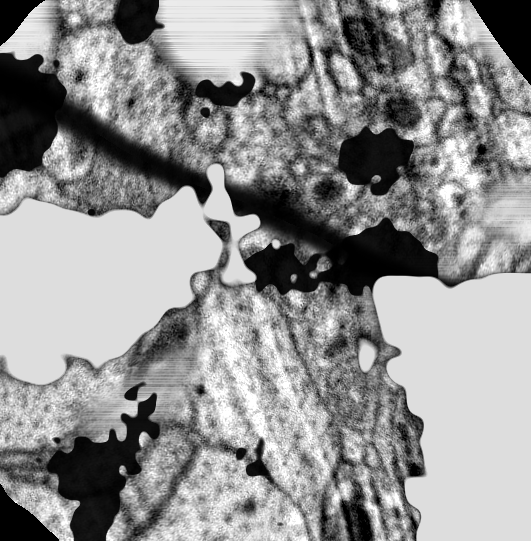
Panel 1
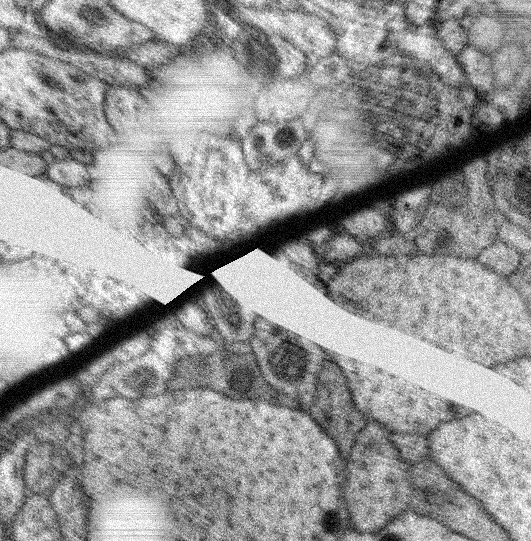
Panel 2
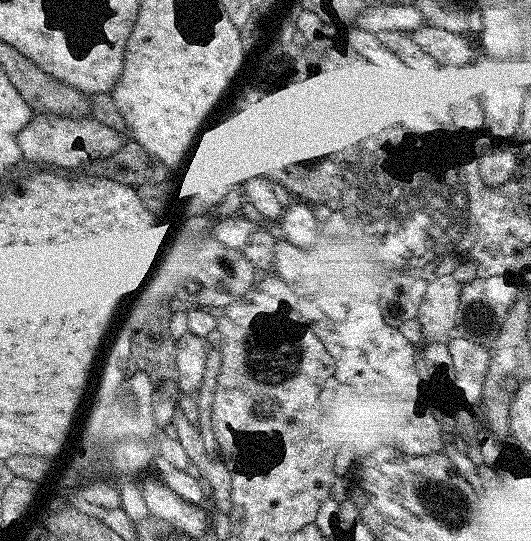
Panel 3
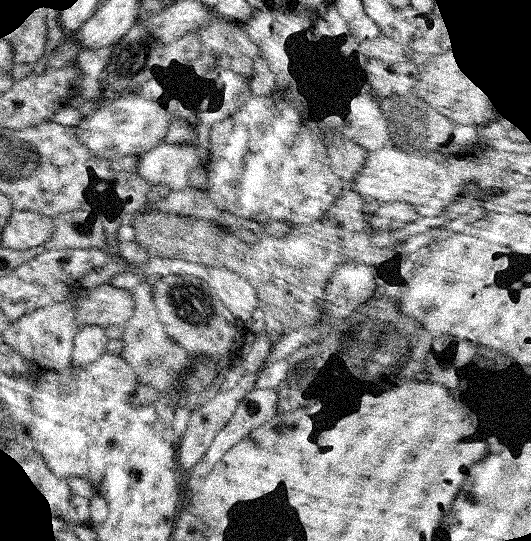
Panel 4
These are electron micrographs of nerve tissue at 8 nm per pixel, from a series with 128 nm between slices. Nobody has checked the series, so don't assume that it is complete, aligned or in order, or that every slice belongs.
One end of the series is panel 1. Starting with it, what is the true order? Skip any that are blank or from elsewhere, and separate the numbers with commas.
1, 3, 2, 4

